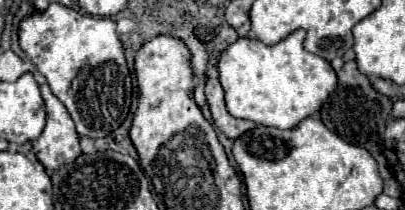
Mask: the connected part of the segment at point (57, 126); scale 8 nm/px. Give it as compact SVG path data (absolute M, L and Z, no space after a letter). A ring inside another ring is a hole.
M43 82L39 88L45 102L47 124L41 136L33 142L33 152L47 170L57 170L81 154L79 136L75 134L69 112L65 112L65 106L51 94L49 86Z

